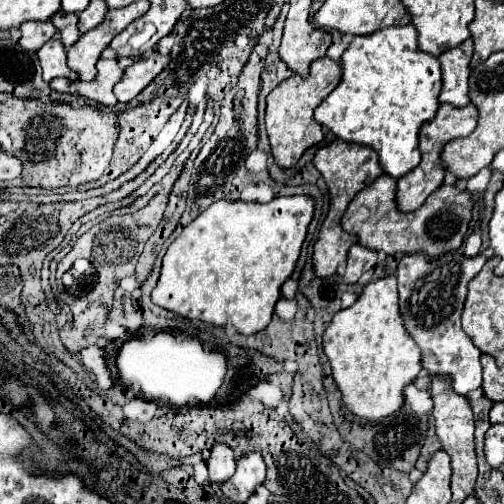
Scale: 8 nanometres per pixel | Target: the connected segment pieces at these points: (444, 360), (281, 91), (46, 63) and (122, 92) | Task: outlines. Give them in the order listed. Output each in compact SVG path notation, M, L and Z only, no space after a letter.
M424 253L406 255L398 263L398 291L400 291L400 313L408 335L422 349L422 367L432 375L450 375L452 387L458 395L468 395L482 385L482 367L480 367L480 349L468 339L460 327L460 315L468 295L468 283L482 271L486 265L486 255L466 257L462 253L452 253L442 257L426 257Z
M322 57L312 63L308 77L292 75L284 79L282 83L278 83L278 87L274 87L274 91L268 95L266 131L272 145L272 155L280 167L296 165L308 147L318 145L324 139L322 125L316 123L314 119L314 109L318 107L318 103L322 103L322 99L330 91L334 91L334 87L340 83L340 77L342 77L340 63L328 57Z
M58 37L46 41L44 47L38 51L42 69L44 69L44 79L52 81L54 77L68 77L70 81L78 79L78 73L72 71L66 63L66 49Z
M152 51L150 57L142 57L138 63L128 67L124 71L124 77L114 87L114 95L118 97L118 103L128 103L134 99L166 65L170 63L170 55L162 55L158 51Z

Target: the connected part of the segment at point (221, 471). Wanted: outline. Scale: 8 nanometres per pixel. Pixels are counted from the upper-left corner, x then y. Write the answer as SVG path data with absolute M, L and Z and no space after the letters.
M216 443L210 449L210 457L208 457L206 465L208 465L210 481L224 483L226 479L230 479L234 475L234 451L224 443Z

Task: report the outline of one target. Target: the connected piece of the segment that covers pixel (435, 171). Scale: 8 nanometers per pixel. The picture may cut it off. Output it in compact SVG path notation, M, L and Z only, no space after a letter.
M442 103L436 117L430 123L424 123L422 131L420 131L420 153L422 153L422 161L420 165L410 171L408 175L398 179L398 195L396 195L396 203L400 207L400 211L410 213L414 209L418 209L430 193L434 193L440 185L442 179L446 175L446 169L442 165L442 149L446 143L458 139L458 137L468 137L474 129L476 129L476 119L478 119L478 109L474 105L466 105L466 107L454 107L448 103Z

